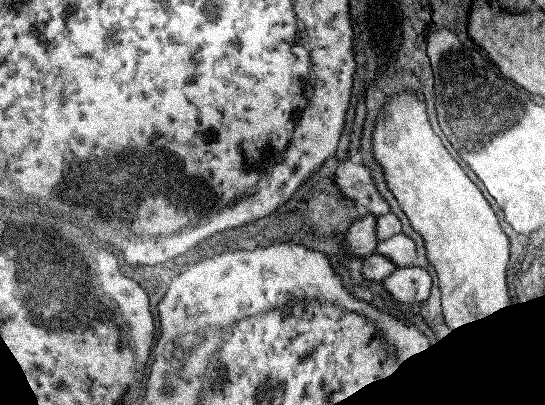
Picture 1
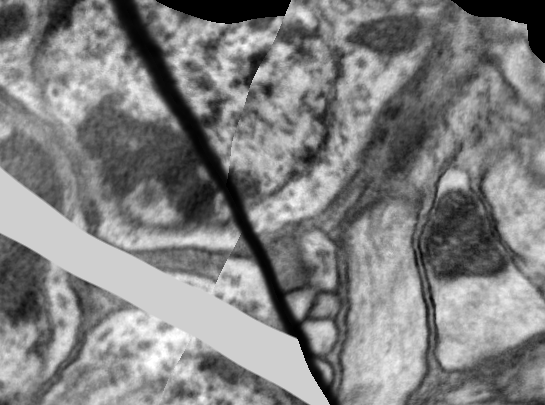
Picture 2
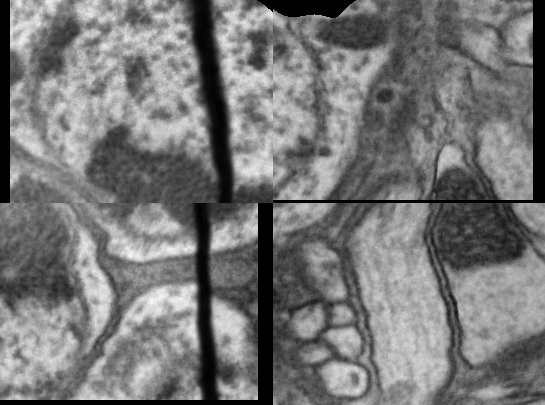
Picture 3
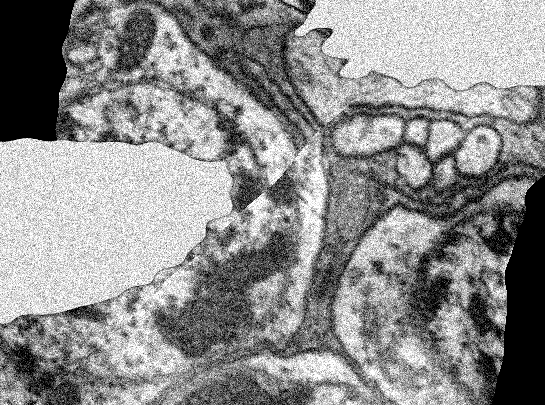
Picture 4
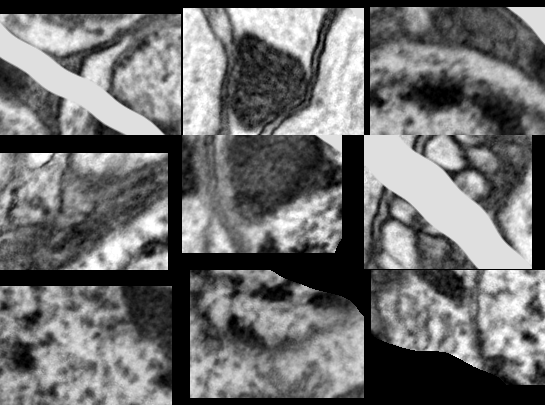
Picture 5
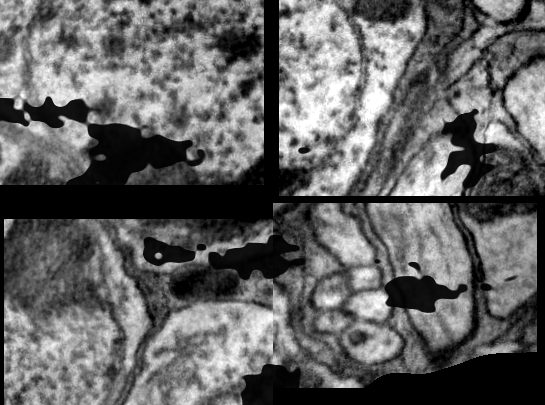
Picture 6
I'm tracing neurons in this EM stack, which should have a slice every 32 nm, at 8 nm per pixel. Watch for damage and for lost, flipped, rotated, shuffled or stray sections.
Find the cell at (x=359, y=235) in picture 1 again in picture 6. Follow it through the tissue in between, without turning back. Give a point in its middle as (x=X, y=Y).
(x=332, y=292)

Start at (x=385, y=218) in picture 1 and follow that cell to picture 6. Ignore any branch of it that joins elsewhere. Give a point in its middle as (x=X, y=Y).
(x=360, y=278)

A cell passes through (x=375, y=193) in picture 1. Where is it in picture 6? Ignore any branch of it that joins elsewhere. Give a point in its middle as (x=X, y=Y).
(x=343, y=234)

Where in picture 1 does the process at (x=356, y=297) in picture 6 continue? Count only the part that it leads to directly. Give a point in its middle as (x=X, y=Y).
(x=402, y=249)

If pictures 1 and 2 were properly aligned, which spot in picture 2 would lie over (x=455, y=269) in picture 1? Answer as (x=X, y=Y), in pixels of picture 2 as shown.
(x=363, y=378)

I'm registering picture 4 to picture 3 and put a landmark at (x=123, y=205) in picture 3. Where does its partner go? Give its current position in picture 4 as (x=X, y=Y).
(x=243, y=317)

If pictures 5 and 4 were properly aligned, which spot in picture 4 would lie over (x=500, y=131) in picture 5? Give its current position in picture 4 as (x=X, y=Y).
(x=261, y=254)

